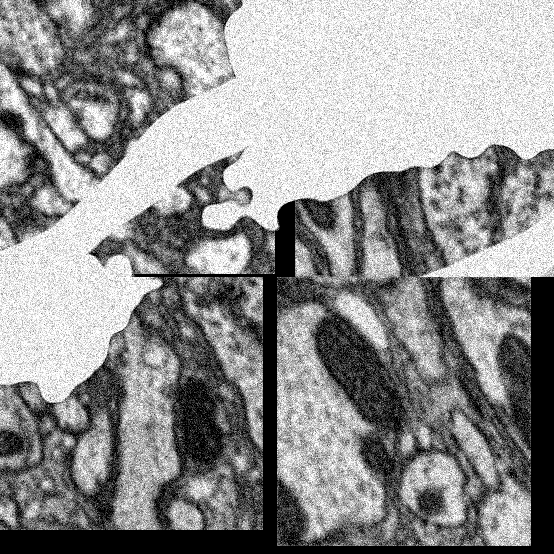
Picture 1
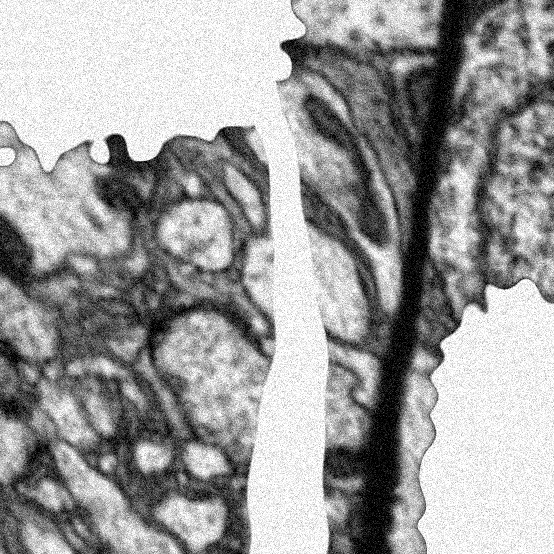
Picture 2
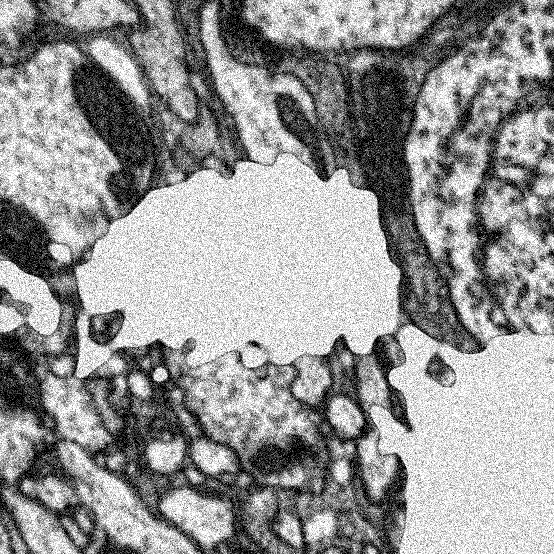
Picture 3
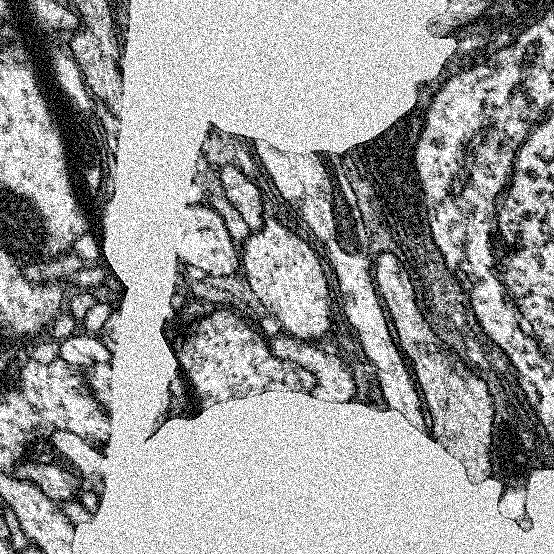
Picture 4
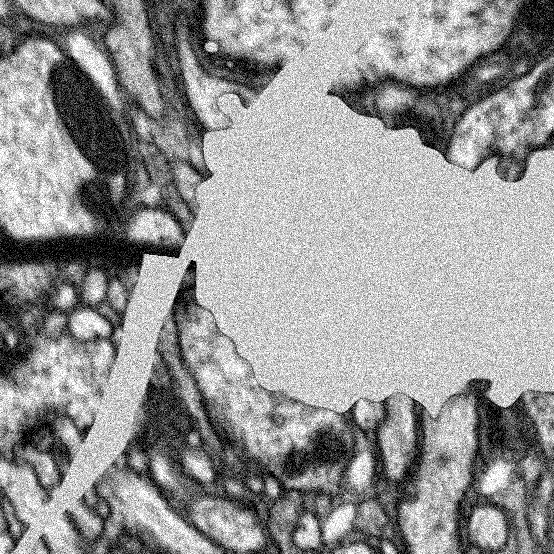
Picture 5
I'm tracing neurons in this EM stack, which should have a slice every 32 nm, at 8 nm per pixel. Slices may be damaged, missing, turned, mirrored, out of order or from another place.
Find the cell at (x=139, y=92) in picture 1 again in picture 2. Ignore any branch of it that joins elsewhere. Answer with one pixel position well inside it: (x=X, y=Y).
(x=129, y=389)

